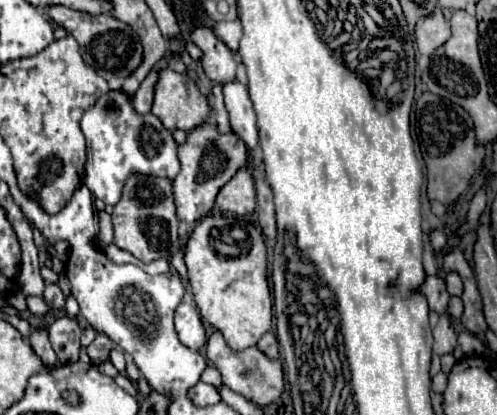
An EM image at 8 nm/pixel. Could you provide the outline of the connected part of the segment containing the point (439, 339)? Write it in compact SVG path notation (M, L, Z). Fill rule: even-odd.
M440 316L436 328L432 330L434 334L434 346L432 346L432 352L442 356L442 354L448 354L454 350L456 346L456 332L450 324L450 318L448 316Z

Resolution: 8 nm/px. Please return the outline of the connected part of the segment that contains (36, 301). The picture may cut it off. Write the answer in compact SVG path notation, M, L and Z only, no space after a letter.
M30 296L30 298L26 298L26 302L28 302L28 310L30 310L34 316L44 316L44 314L50 312L50 304L48 304L42 296L40 296L40 298Z

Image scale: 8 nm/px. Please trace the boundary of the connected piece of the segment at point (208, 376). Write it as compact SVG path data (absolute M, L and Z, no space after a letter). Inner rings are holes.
M208 364L208 366L206 366L206 370L202 372L202 380L204 380L206 384L212 384L212 386L220 386L220 384L222 384L220 372L218 372L212 364Z

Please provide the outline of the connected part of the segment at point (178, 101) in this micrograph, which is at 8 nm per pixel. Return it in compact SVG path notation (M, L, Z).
M170 68L158 72L152 114L158 116L168 130L182 128L188 132L192 126L204 122L208 112L208 100L196 90L194 80L188 80L184 74Z

